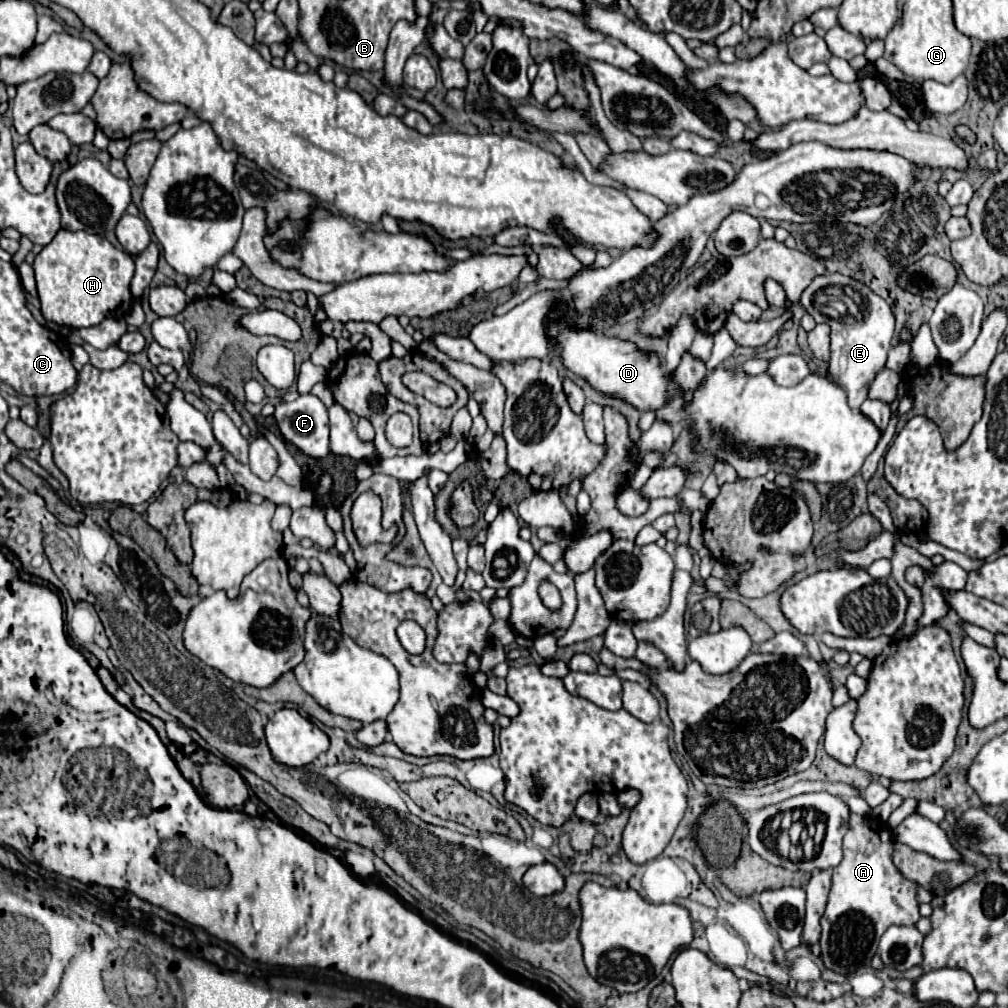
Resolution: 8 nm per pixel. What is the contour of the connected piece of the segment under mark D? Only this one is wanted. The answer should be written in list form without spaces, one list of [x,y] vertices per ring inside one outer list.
[[[553,307],[547,315],[545,327],[547,337],[555,343],[561,355],[561,363],[571,373],[583,377],[595,391],[631,403],[641,413],[655,411],[655,419],[667,421],[673,427],[689,425],[693,435],[693,453],[705,453],[713,461],[735,467],[735,471],[743,479],[753,479],[773,469],[775,473],[787,473],[811,483],[841,483],[861,471],[865,457],[875,449],[879,441],[879,429],[861,411],[853,413],[845,401],[845,391],[839,385],[833,385],[833,381],[829,381],[827,377],[809,375],[795,387],[781,387],[767,373],[747,375],[741,369],[717,367],[705,375],[705,379],[697,385],[693,397],[685,399],[685,391],[671,375],[667,375],[655,351],[643,351],[633,341],[607,337],[605,333],[595,329],[573,329],[567,319],[565,307]]]

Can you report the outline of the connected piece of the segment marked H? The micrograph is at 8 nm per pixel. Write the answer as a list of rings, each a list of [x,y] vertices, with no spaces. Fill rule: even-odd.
[[[61,229],[35,257],[33,269],[41,313],[51,323],[69,329],[93,327],[105,317],[123,317],[131,309],[133,297],[129,283],[135,271],[133,257],[113,247],[103,235]]]

